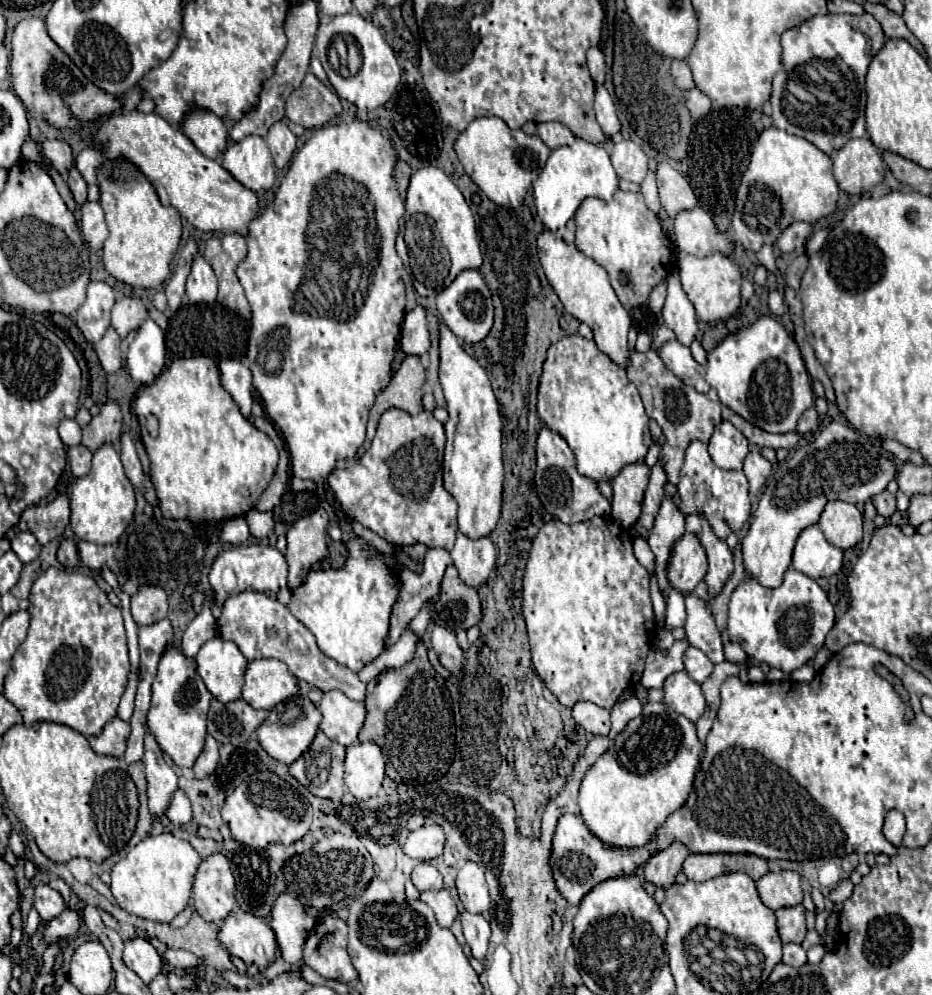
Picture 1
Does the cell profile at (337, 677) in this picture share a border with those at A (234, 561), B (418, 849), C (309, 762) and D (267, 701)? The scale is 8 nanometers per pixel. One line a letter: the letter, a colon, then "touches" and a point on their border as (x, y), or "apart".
A: touches (247, 590)
B: apart
C: apart
D: touches (280, 662)

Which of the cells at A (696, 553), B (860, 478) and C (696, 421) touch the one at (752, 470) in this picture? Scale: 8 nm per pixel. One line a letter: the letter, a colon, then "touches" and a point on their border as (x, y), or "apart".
A: apart
B: touches (766, 480)
C: apart

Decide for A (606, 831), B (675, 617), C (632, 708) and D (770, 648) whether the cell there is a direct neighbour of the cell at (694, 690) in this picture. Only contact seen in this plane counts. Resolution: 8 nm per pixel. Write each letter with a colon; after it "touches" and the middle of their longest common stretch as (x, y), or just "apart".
A: touches (678, 712)
B: apart
C: apart
D: apart

